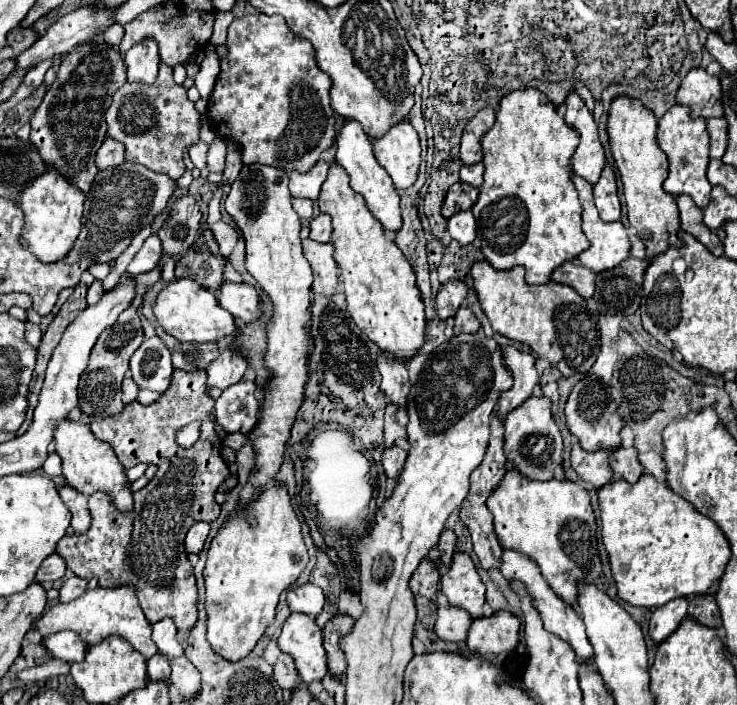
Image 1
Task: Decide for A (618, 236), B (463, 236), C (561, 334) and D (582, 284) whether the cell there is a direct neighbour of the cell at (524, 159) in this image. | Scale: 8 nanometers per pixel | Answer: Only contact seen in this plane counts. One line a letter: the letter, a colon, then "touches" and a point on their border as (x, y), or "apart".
A: touches (581, 217)
B: touches (476, 222)
C: touches (514, 267)
D: touches (560, 266)

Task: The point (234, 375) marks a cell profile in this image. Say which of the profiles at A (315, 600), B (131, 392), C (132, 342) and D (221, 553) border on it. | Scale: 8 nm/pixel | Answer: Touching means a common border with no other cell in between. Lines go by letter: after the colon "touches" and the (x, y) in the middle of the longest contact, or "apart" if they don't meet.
A: apart
B: apart
C: apart
D: apart

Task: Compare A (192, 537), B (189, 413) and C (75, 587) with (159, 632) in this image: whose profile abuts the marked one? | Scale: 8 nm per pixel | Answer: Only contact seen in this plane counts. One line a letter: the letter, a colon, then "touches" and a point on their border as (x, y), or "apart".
A: apart
B: touches (174, 624)
C: apart

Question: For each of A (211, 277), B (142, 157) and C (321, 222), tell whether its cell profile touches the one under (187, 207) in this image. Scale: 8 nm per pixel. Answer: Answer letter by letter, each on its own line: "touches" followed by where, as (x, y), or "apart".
A: touches (190, 247)
B: apart
C: apart

